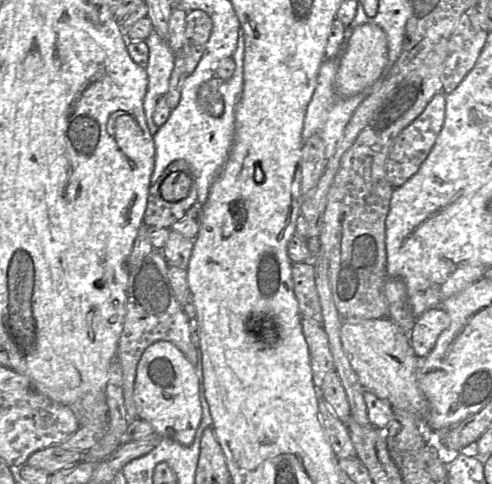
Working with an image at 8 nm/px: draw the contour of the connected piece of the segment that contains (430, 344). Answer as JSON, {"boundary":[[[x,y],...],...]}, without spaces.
{"boundary":[[[441,306],[431,308],[417,317],[410,333],[410,343],[415,355],[418,358],[428,356],[449,324],[450,317]]]}

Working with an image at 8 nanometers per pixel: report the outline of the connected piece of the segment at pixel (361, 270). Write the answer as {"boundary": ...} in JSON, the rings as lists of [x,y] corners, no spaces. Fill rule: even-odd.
{"boundary":[[[442,39],[421,66],[385,98],[343,155],[329,188],[317,256],[326,258],[332,298],[342,320],[388,317],[384,292],[387,262],[385,221],[395,188],[386,178],[386,160],[400,132],[424,111],[435,94],[442,92],[447,55],[448,39]]]}

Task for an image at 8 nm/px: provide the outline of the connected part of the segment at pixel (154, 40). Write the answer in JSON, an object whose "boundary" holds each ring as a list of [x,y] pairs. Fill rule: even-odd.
{"boundary":[[[155,30],[145,42],[149,48],[149,58],[145,68],[148,75],[148,87],[143,108],[148,129],[153,135],[159,128],[153,121],[153,113],[158,100],[167,94],[175,66],[176,53],[169,48],[166,40],[161,38]]]}

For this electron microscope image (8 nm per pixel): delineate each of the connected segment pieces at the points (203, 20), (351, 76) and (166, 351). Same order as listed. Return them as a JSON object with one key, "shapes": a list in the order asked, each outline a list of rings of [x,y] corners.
{"shapes":[[[[203,10],[187,11],[185,35],[180,54],[187,74],[191,74],[201,60],[213,29],[210,16]]],[[[366,23],[354,28],[346,27],[339,54],[334,89],[338,96],[347,98],[363,92],[381,77],[388,61],[387,36],[383,29],[374,23]]],[[[158,341],[142,354],[136,372],[134,401],[140,419],[147,421],[161,439],[171,438],[183,446],[193,443],[202,419],[196,367],[172,343]]]]}

